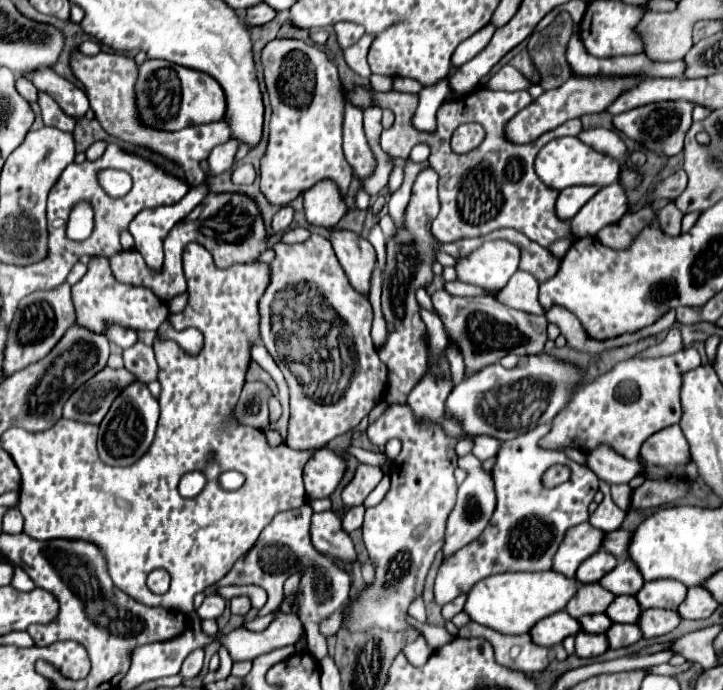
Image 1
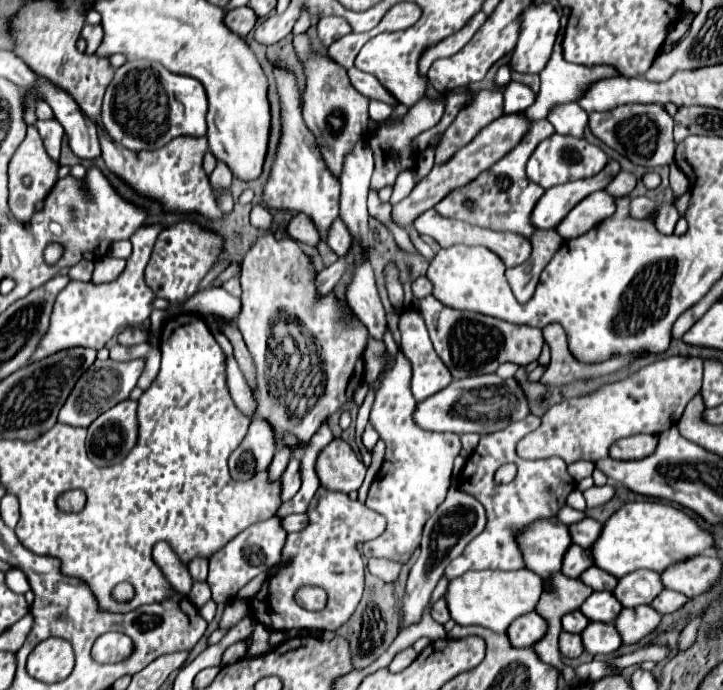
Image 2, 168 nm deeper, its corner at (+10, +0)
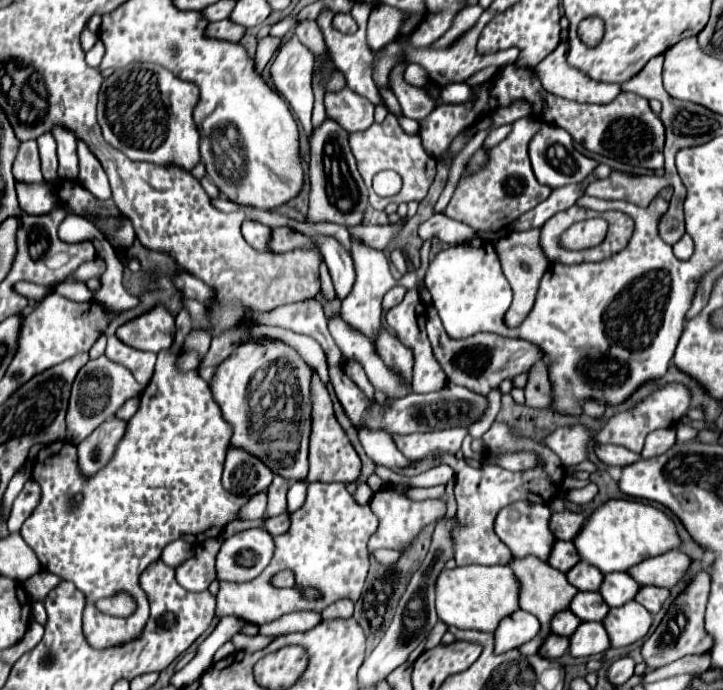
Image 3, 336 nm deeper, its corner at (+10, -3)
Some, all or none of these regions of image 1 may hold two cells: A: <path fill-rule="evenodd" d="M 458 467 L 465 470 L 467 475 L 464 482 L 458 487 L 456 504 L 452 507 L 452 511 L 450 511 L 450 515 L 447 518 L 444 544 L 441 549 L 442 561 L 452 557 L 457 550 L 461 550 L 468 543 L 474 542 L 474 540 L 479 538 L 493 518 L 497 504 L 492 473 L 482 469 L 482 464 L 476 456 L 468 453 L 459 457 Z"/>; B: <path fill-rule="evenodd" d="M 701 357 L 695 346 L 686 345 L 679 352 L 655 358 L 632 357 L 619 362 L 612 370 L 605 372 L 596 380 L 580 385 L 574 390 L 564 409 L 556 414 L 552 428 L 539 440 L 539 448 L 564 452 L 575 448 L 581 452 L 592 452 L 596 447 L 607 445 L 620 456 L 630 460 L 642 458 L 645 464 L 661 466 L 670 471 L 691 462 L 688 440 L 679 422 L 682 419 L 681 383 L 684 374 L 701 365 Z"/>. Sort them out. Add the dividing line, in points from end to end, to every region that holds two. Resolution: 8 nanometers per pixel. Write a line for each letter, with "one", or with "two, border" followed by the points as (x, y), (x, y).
A: one
B: two, border (678, 424), (668, 425), (653, 433), (639, 448), (639, 456)

